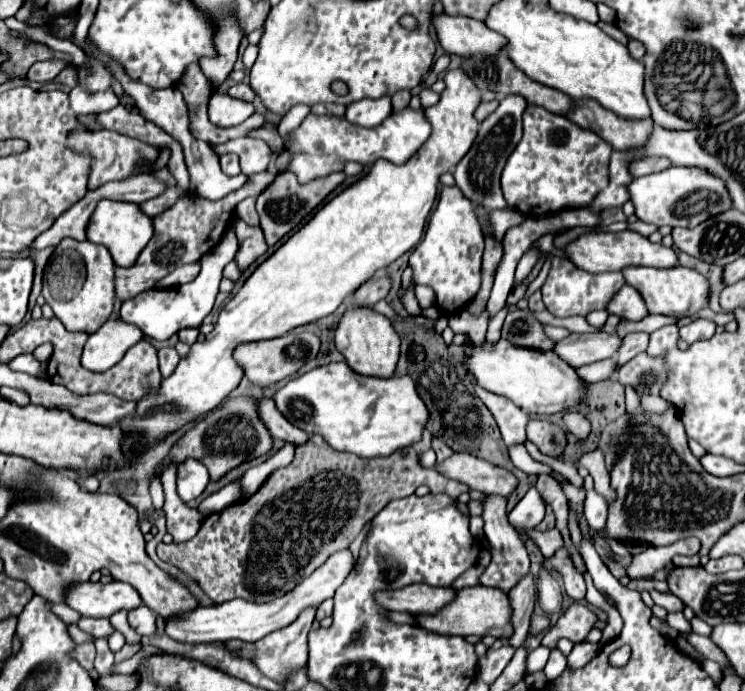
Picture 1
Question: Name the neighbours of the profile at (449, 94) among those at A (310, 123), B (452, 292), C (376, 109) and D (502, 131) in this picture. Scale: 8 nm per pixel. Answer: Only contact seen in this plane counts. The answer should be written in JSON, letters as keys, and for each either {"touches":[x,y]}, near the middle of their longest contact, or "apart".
{"A":{"touches":[415,153]},"B":{"touches":[434,204]},"C":"apart","D":{"touches":[469,147]}}

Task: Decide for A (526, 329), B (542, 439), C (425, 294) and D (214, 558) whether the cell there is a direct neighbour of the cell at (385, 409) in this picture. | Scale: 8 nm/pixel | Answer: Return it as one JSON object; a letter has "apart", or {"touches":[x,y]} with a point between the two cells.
{"A":"apart","B":"apart","C":"apart","D":{"touches":[356,454]}}

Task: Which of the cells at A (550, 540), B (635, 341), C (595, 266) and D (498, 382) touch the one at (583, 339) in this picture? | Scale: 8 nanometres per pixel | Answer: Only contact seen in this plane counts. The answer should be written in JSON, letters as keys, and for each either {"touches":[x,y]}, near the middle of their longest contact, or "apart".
{"A":"apart","B":{"touches":[619,348]},"C":"apart","D":{"touches":[563,359]}}

